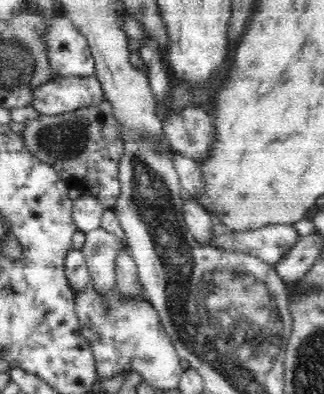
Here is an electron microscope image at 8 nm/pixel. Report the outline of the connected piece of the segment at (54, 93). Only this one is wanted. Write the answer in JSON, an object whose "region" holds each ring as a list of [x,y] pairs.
{"region":[[[61,78],[42,83],[33,91],[30,104],[42,115],[62,115],[99,105],[105,99],[100,81],[90,78]]]}

